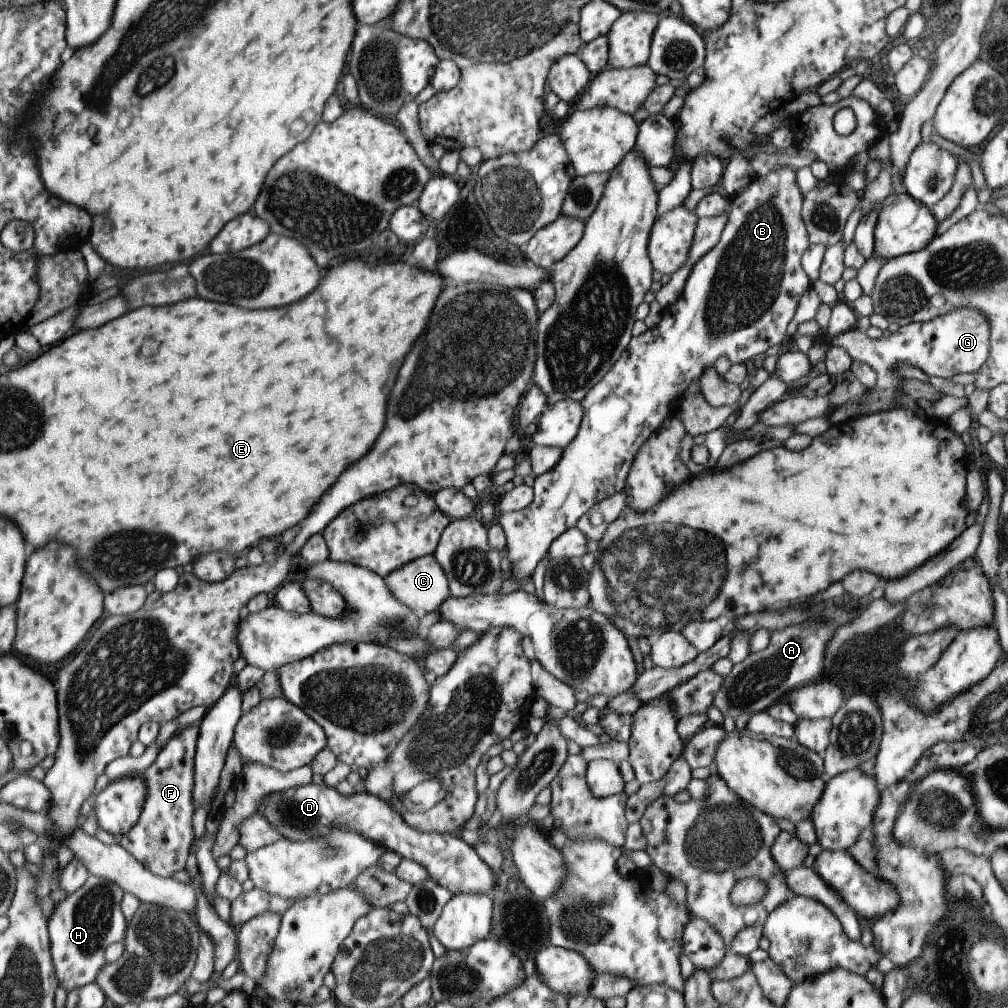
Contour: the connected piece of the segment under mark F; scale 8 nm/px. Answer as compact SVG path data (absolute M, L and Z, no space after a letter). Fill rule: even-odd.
M198 724L182 727L160 749L154 763L139 775L147 791L142 813L136 825L117 840L140 865L158 877L172 877L174 872L183 870L195 840L192 819L195 813L193 791L198 736Z

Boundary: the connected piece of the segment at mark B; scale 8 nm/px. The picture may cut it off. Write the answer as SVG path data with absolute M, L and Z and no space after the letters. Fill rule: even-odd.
M780 167L777 170L766 174L766 176L756 177L742 193L739 193L732 198L732 204L729 210L729 220L725 225L719 242L692 266L686 284L684 284L682 288L680 298L678 298L670 308L666 308L663 311L661 322L656 327L647 329L644 333L633 336L630 339L628 346L626 346L624 352L622 352L622 356L620 356L612 365L612 368L606 373L606 376L599 379L599 381L591 387L590 392L581 400L583 417L578 434L576 435L576 438L563 449L558 464L556 464L552 470L535 477L534 486L532 486L532 502L524 508L524 510L519 510L518 512L507 512L506 514L499 512L497 522L502 526L502 530L504 530L505 546L508 548L508 557L505 560L505 564L506 567L512 571L514 579L531 579L531 575L534 573L538 562L540 562L540 560L549 552L550 546L561 534L564 534L569 528L576 527L578 520L582 518L582 514L586 514L589 508L592 508L592 506L598 504L598 502L602 502L602 500L606 498L610 498L610 496L616 494L618 490L624 488L628 473L630 472L630 466L632 466L634 457L638 454L638 450L640 450L642 444L650 438L650 434L664 425L665 419L670 419L678 413L678 403L684 396L684 392L688 390L688 386L690 386L694 380L700 380L700 377L706 372L706 369L715 365L718 358L726 356L731 361L731 364L745 363L747 360L765 354L768 348L779 346L787 339L787 326L792 321L792 318L794 318L800 298L804 295L806 290L812 288L812 283L801 266L801 257L810 246L806 226L802 221L801 216L802 204L803 195L801 194L796 181L796 172L787 167Z

